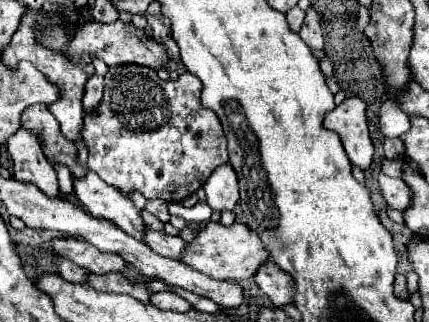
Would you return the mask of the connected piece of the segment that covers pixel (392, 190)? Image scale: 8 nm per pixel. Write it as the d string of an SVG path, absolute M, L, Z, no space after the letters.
M386 174L378 176L382 196L386 204L398 212L404 212L412 204L412 190L410 186L400 178L388 178Z

